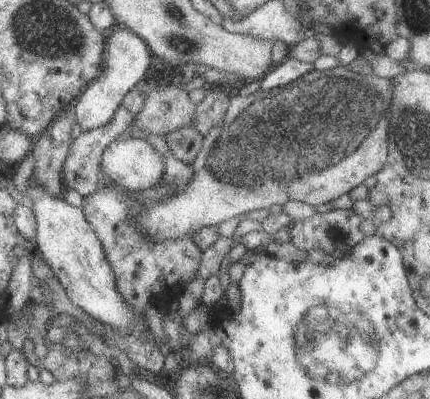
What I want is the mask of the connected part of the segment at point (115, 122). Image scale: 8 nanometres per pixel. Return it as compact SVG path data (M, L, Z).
M122 105L114 111L110 122L104 126L89 130L81 131L76 139L69 146L69 153L63 162L61 170L61 179L63 180L64 189L75 190L79 195L86 196L92 194L100 186L98 184L101 170L101 154L103 150L116 138L120 137L122 132L130 126L135 119L132 113L129 113Z

